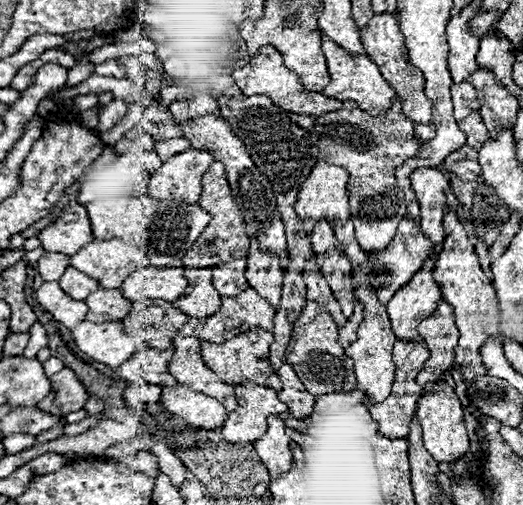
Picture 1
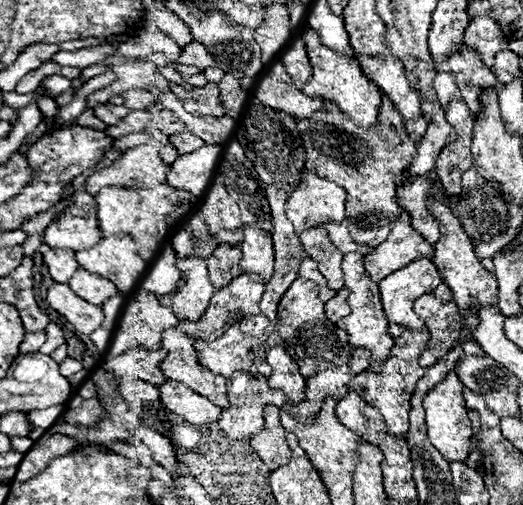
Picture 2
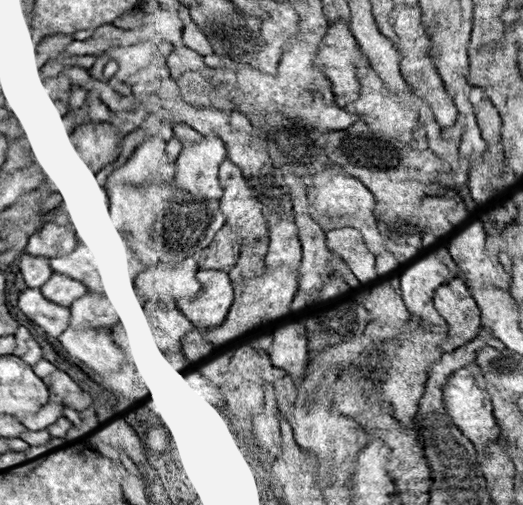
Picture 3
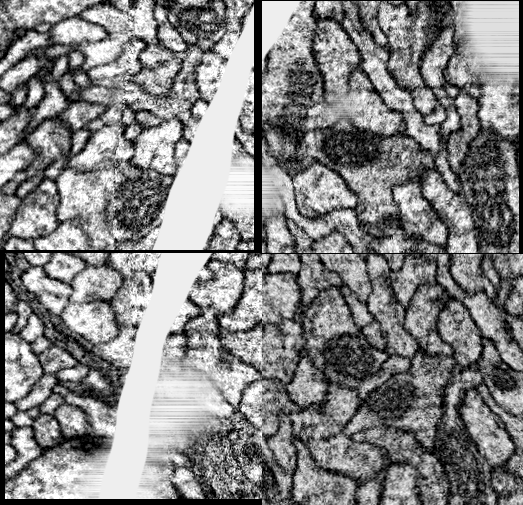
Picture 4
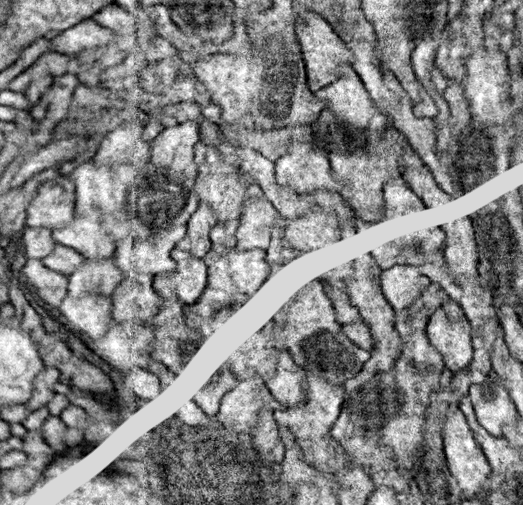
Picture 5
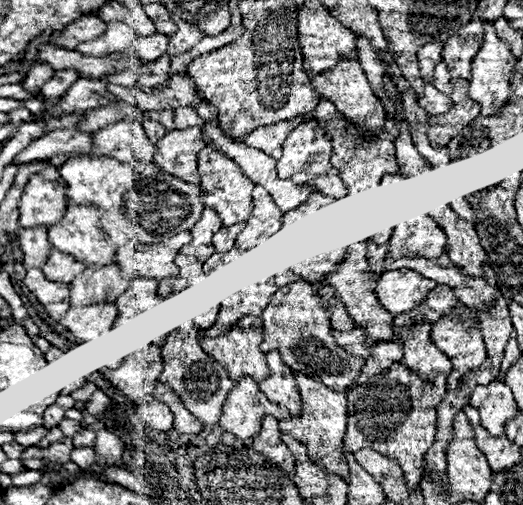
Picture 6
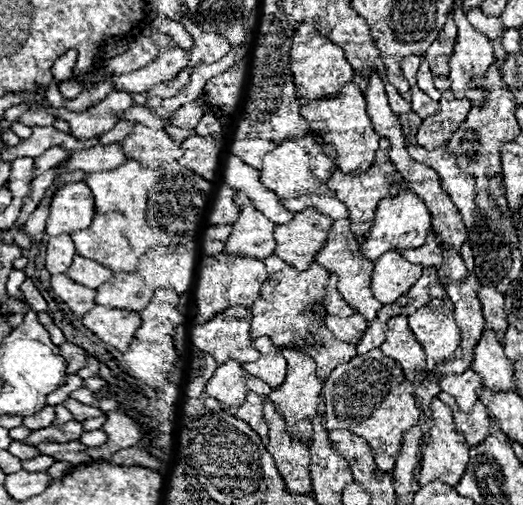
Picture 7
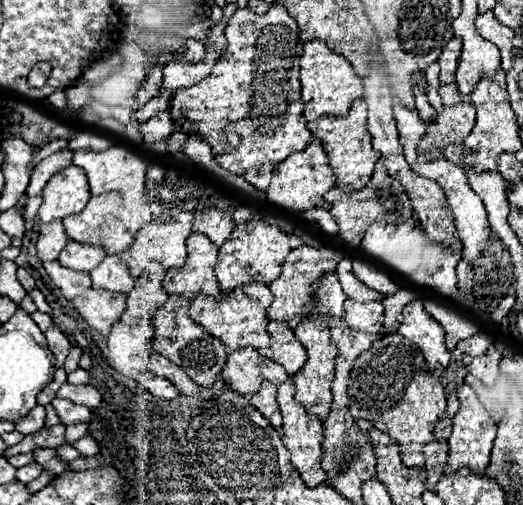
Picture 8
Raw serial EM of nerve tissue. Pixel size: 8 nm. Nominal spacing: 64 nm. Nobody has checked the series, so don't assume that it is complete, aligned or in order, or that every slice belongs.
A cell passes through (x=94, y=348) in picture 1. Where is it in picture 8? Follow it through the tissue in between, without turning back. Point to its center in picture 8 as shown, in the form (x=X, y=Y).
(x=102, y=309)

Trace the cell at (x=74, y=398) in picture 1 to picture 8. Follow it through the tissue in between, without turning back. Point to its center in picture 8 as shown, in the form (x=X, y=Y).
(x=60, y=345)

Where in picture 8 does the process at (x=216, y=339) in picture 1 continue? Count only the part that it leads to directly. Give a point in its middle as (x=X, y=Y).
(x=252, y=254)

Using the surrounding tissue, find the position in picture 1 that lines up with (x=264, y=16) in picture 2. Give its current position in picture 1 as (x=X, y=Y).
(x=250, y=11)

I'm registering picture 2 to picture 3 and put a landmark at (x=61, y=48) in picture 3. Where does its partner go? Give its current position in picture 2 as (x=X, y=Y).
(x=43, y=59)

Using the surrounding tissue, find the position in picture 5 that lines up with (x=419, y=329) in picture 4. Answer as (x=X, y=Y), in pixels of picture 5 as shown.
(x=407, y=327)

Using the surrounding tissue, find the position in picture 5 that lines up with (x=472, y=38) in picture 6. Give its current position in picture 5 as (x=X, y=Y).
(x=459, y=34)

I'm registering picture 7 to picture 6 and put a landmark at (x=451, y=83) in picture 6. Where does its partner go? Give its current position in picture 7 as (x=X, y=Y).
(x=436, y=86)

